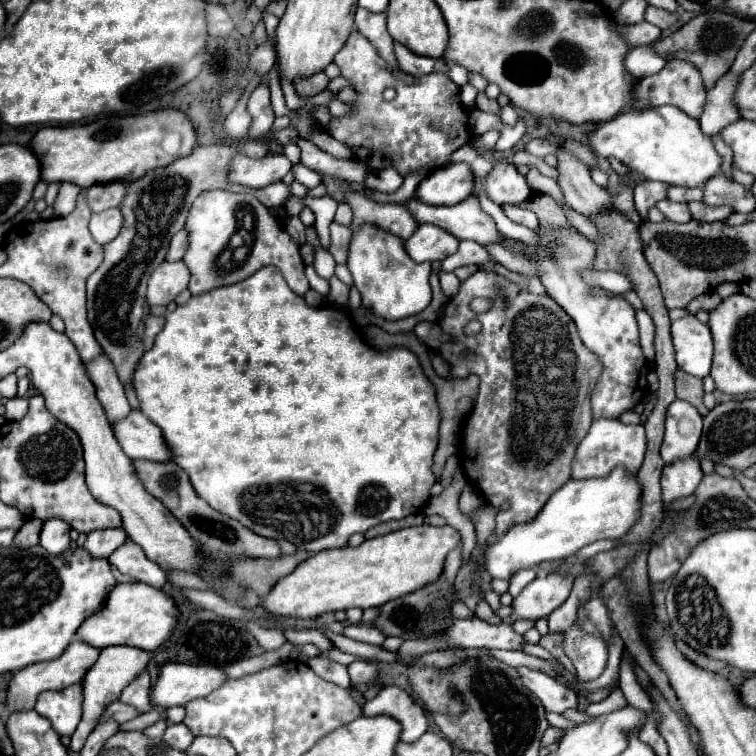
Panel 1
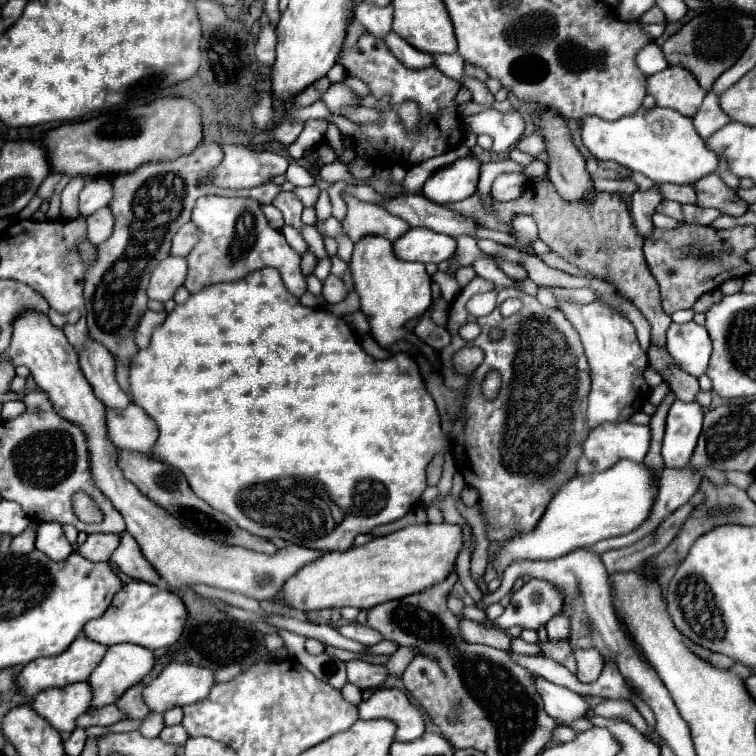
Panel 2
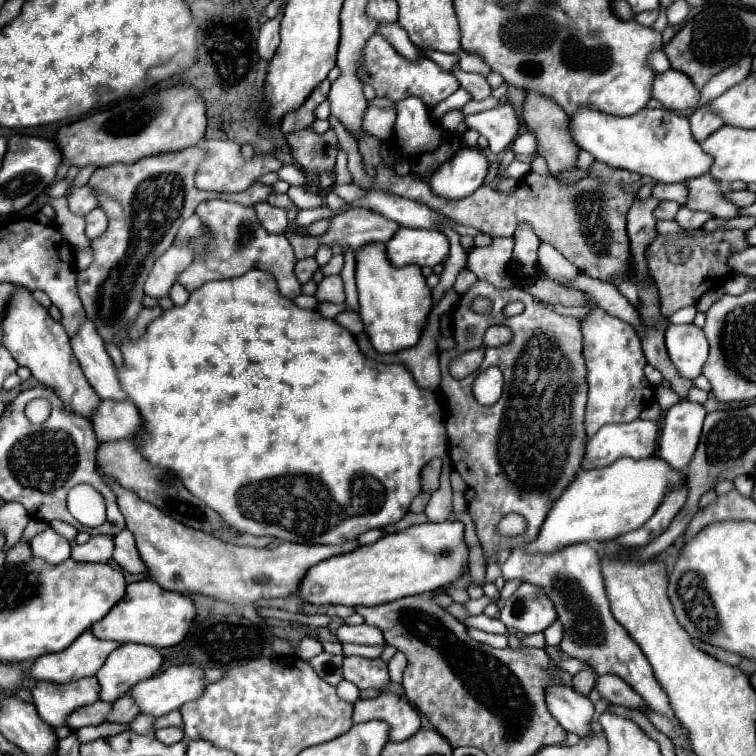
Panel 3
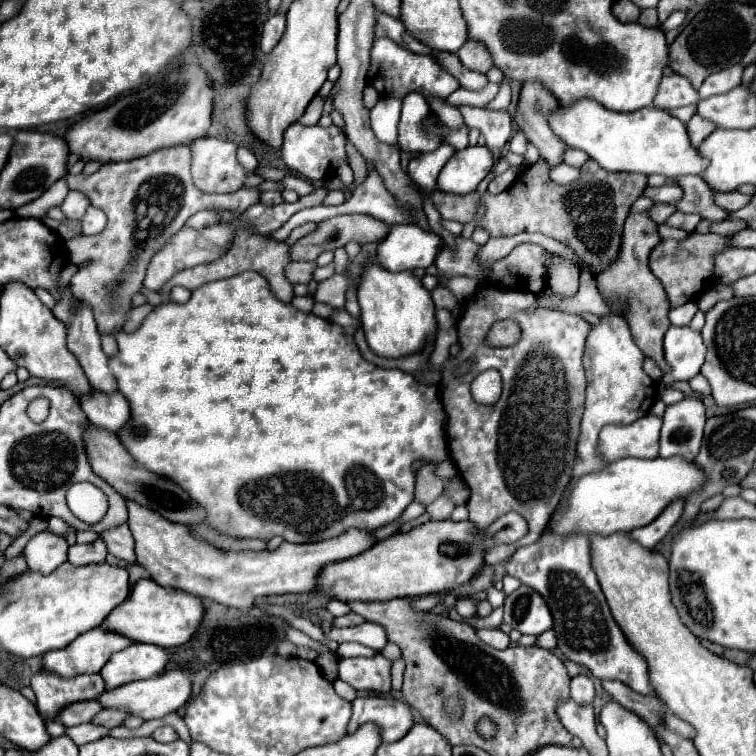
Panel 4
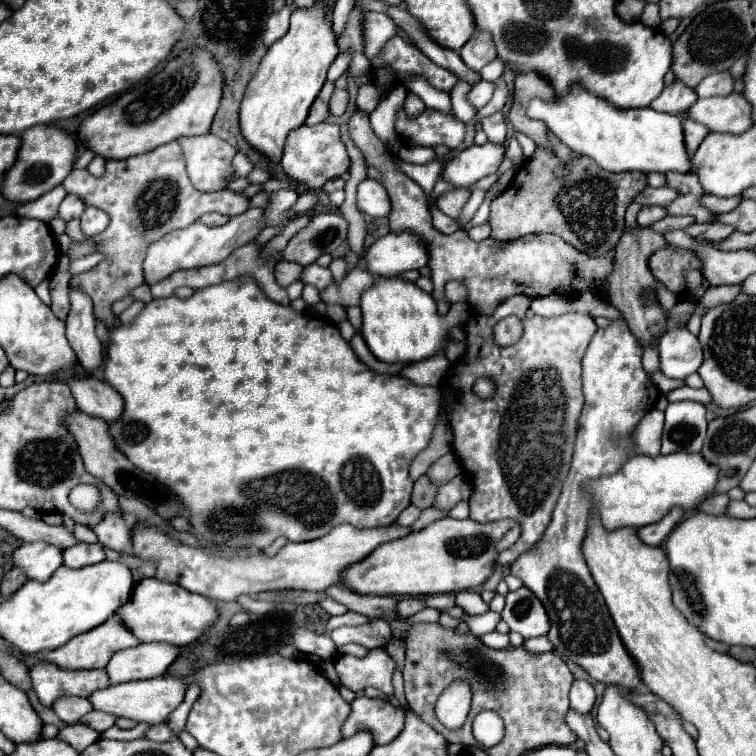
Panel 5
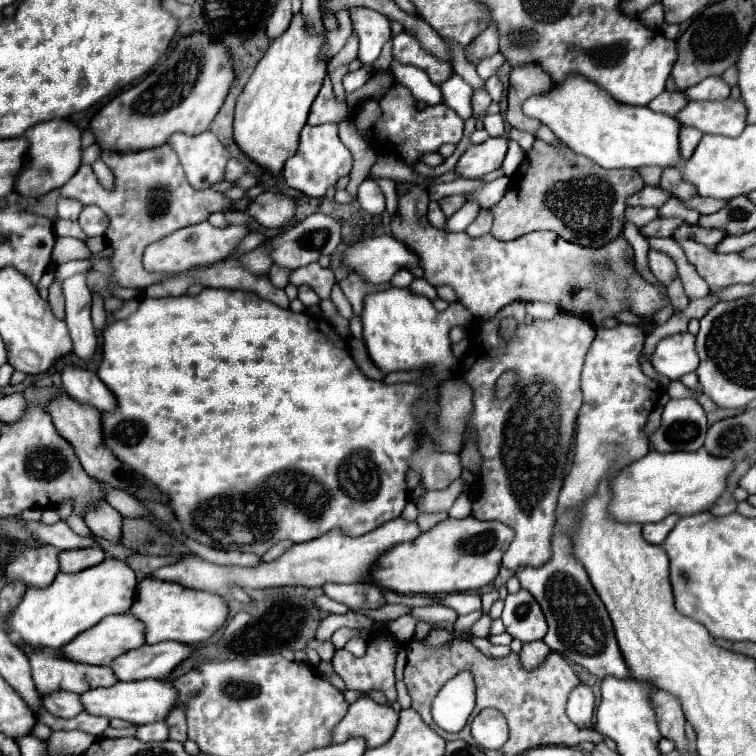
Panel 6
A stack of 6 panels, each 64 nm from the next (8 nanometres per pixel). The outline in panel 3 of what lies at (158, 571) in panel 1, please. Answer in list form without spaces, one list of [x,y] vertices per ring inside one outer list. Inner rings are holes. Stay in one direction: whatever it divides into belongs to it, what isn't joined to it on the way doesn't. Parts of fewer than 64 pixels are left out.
[[[124,530],[120,534],[116,534],[114,538],[114,560],[120,564],[120,568],[124,572],[130,572],[130,574],[146,574],[148,568],[146,564],[142,562],[140,554],[138,554],[138,548],[136,548],[136,542],[134,542],[134,536],[130,530]]]

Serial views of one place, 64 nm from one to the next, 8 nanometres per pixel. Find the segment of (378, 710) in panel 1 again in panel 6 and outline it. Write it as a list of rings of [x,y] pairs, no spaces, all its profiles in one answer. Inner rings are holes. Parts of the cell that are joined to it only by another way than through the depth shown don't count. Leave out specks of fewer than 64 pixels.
[[[362,696],[354,704],[350,704],[348,714],[334,728],[332,742],[340,744],[340,742],[346,742],[348,738],[362,736],[362,738],[366,738],[368,748],[382,746],[396,732],[398,718],[400,718],[400,714],[392,706],[378,704],[372,698]]]

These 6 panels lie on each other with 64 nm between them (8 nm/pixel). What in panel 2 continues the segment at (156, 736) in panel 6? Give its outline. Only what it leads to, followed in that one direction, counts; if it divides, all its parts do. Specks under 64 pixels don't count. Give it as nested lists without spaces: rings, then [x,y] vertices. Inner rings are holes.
[[[178,724],[178,726],[168,726],[168,728],[164,728],[162,730],[162,734],[160,734],[160,738],[164,740],[164,742],[168,742],[168,744],[174,744],[174,746],[184,746],[186,742],[188,742],[188,732],[186,732],[186,728],[182,726],[182,724]]]

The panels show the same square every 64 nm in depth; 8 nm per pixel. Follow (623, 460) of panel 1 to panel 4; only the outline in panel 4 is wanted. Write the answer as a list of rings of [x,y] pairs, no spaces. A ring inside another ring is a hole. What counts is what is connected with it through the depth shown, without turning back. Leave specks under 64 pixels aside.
[[[642,416],[628,426],[610,424],[604,426],[598,436],[598,454],[606,462],[614,462],[626,456],[656,458],[662,418]]]

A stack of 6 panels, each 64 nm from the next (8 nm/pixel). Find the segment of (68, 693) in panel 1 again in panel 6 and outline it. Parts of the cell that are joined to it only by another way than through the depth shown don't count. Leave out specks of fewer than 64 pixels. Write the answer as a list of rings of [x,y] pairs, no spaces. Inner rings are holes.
[[[52,650],[32,652],[30,666],[32,666],[32,678],[36,684],[36,690],[40,692],[42,698],[58,690],[84,694],[90,688],[116,684],[116,678],[112,676],[110,666],[76,664],[60,658],[58,652],[52,652]]]

